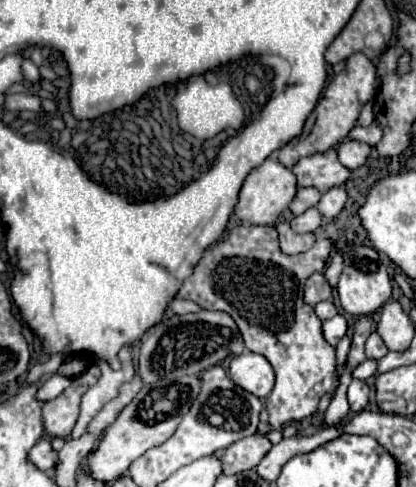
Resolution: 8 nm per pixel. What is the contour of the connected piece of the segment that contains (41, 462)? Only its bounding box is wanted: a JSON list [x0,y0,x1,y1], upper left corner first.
[29,436,57,470]

